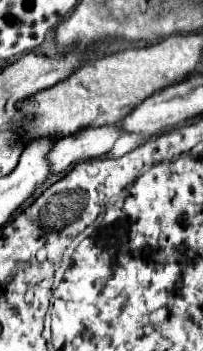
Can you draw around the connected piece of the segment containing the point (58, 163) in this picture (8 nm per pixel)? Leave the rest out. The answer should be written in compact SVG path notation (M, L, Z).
M103 125L95 129L81 129L71 137L61 137L51 151L51 173L61 173L75 165L75 161L103 157L121 137L119 125Z

